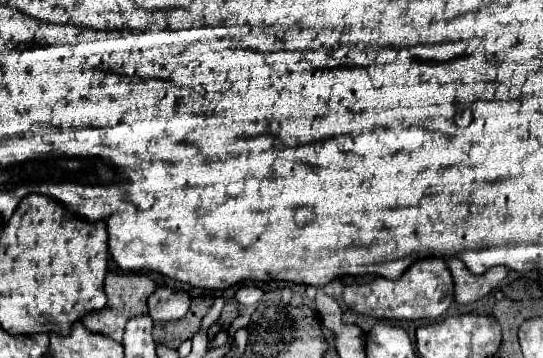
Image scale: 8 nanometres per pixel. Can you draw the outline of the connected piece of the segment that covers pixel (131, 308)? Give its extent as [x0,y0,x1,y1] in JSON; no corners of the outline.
[81,276,155,342]

